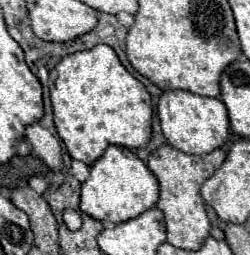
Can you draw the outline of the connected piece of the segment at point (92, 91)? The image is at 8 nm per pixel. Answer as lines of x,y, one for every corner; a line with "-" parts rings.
96,45
60,59
50,71
50,101
54,125
72,159
92,165
108,145
140,149
150,141
150,95
134,79
108,45

